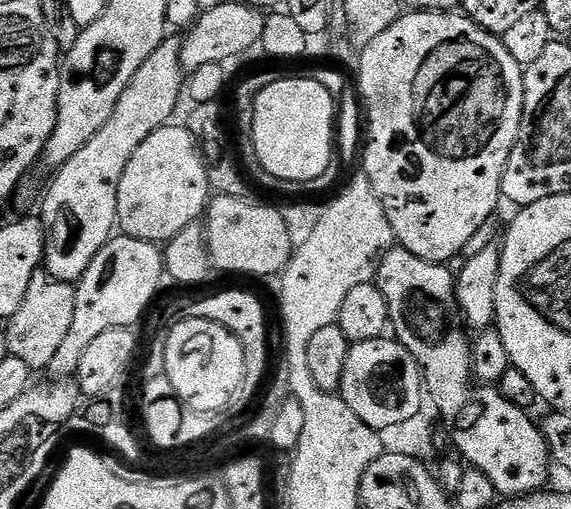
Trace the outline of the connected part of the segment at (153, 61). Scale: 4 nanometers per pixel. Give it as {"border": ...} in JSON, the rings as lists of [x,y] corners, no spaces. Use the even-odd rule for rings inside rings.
{"border":[[[168,36],[140,64],[140,69],[120,100],[108,116],[108,124],[72,156],[63,166],[57,167],[54,183],[42,202],[40,221],[46,232],[45,273],[61,282],[77,283],[84,276],[88,264],[96,260],[96,252],[104,248],[116,230],[118,221],[118,189],[120,176],[132,160],[132,152],[152,136],[161,126],[167,125],[178,110],[178,101],[184,98],[184,71],[180,64],[183,39]]]}

